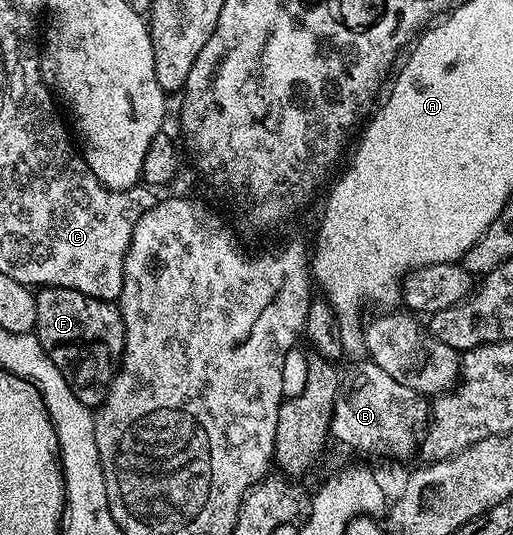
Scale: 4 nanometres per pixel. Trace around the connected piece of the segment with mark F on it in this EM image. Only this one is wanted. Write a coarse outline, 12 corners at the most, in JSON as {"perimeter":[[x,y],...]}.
{"perimeter":[[39,287],[36,335],[91,410],[122,363],[117,303]]}

